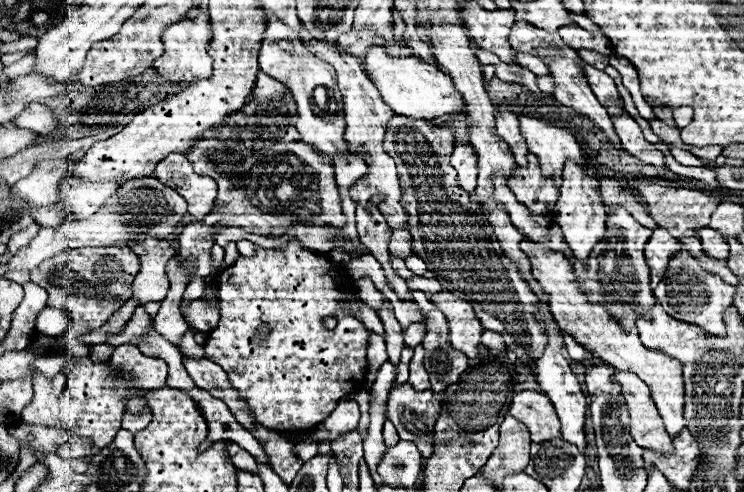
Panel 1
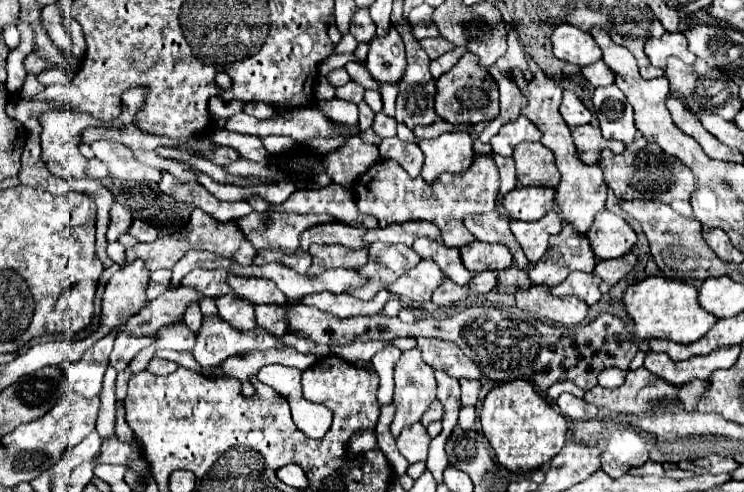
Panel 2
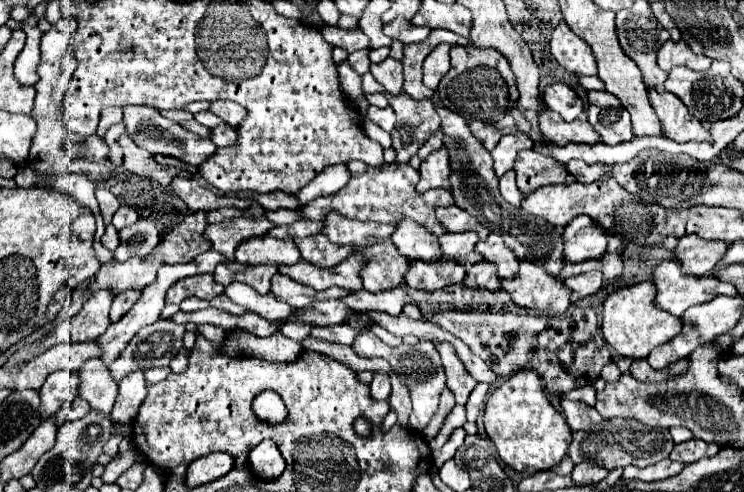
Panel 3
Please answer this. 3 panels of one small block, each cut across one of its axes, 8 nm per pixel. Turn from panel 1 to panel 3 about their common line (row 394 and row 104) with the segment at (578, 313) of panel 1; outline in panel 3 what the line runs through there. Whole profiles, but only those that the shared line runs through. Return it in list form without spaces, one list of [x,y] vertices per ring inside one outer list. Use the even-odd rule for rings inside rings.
[[[650,88],[650,102],[656,110],[658,118],[664,126],[664,136],[676,142],[688,140],[712,140],[710,132],[702,126],[702,122],[690,114],[690,110],[670,92],[656,92]]]

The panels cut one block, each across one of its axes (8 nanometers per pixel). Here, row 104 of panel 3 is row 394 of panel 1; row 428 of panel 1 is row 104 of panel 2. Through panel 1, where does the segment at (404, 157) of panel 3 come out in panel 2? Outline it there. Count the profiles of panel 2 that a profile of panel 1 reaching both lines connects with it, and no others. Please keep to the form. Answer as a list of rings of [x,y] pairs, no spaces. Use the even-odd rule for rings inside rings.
[[[394,12],[394,24],[406,44],[406,54],[410,54],[408,58],[408,68],[406,68],[406,76],[400,82],[400,94],[396,100],[396,120],[404,122],[408,128],[416,128],[416,126],[428,126],[432,124],[438,114],[434,112],[434,94],[436,94],[436,78],[432,78],[430,74],[430,58],[426,56],[424,48],[420,46],[420,42],[414,38],[412,34],[412,26],[408,24],[408,20],[404,20],[400,16],[400,12]]]

